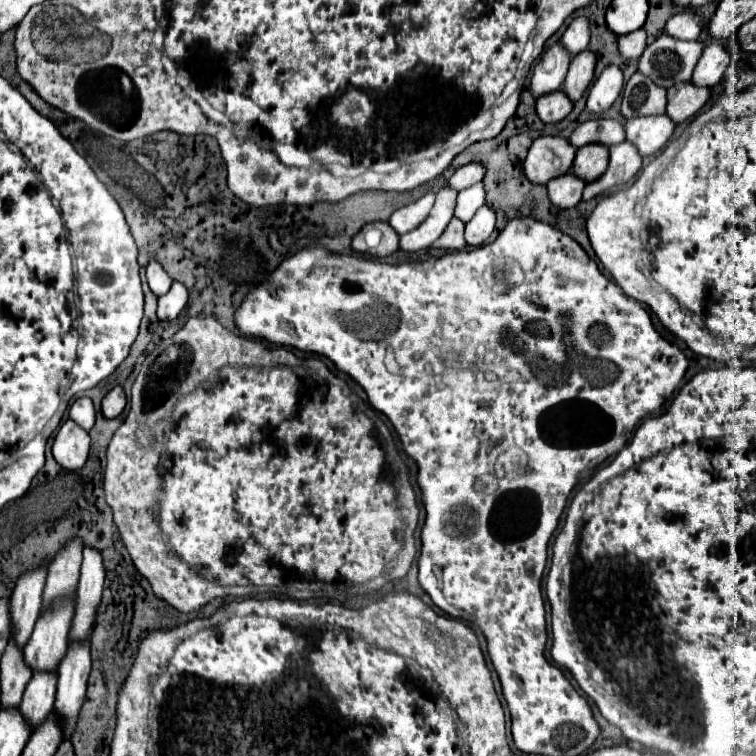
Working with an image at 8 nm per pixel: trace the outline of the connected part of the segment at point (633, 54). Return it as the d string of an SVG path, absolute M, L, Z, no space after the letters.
M644 28L630 32L628 36L620 36L618 38L618 48L622 52L624 58L640 58L640 54L646 48L646 32Z

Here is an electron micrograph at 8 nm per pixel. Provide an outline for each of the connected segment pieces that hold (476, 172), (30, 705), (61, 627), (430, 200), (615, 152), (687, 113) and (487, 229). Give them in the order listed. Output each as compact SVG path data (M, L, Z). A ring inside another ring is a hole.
M468 162L466 166L458 168L452 178L448 180L448 186L454 188L454 190L464 190L480 180L484 180L484 174L486 174L486 168L484 168L484 162Z
M34 672L24 698L20 702L20 712L24 712L26 720L32 728L36 728L44 718L52 712L52 704L56 702L56 676L48 676L46 672Z
M72 604L52 608L48 616L40 616L34 632L24 646L24 660L32 670L56 670L68 646L68 620L72 620Z
M430 192L430 194L422 196L420 200L408 204L408 206L398 208L398 210L390 216L390 226L392 226L400 236L406 234L406 232L410 232L410 230L414 230L420 222L424 222L424 220L428 218L428 214L430 214L430 210L432 210L432 206L434 206L434 198L436 198L436 194Z
M628 140L614 144L610 148L610 164L604 176L600 176L600 180L592 180L592 184L586 184L584 200L590 200L602 194L604 190L628 184L636 176L640 166L642 166L642 156L640 152L636 152L636 148L632 148L632 144L628 144Z
M690 80L684 84L676 84L668 90L666 114L676 124L684 122L694 114L698 114L708 98L710 98L710 88L696 88Z
M482 206L476 216L466 224L466 242L468 246L480 246L488 240L488 236L494 232L496 224L496 212L492 212L490 206Z

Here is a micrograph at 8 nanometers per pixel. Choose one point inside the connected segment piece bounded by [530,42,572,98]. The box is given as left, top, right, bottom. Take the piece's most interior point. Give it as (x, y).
(548, 76)

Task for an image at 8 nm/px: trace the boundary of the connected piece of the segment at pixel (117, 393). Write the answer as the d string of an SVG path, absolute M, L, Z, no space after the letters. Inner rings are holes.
M114 386L102 400L102 414L106 418L116 418L122 414L124 406L126 406L126 394L122 386Z

